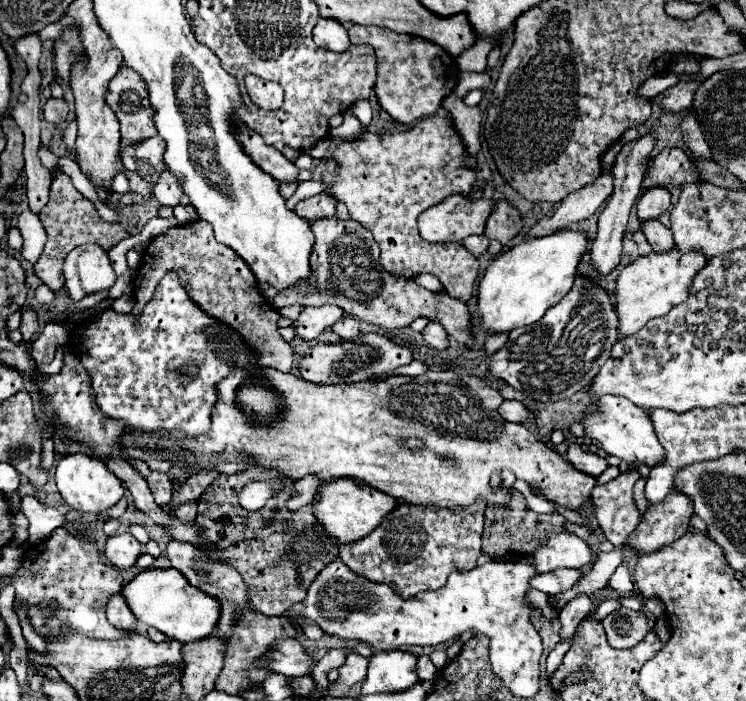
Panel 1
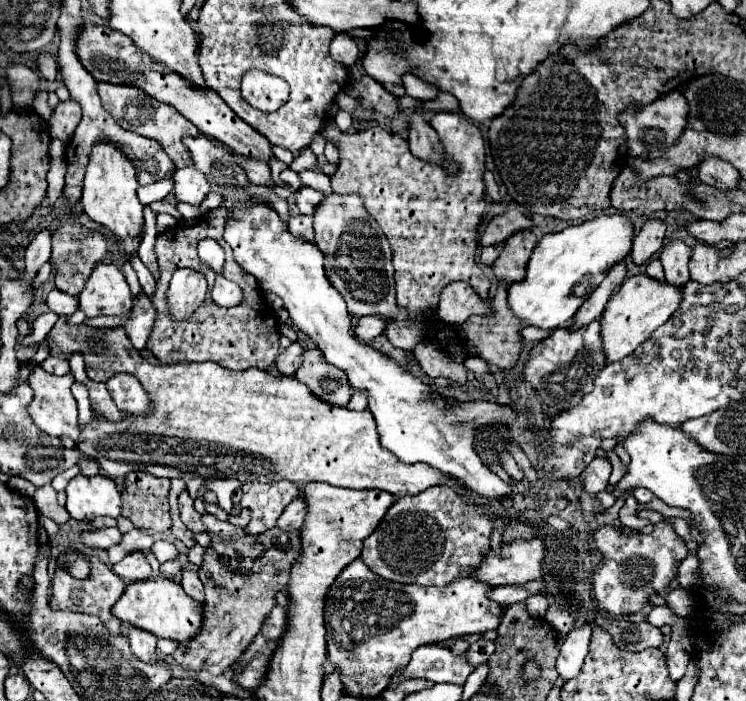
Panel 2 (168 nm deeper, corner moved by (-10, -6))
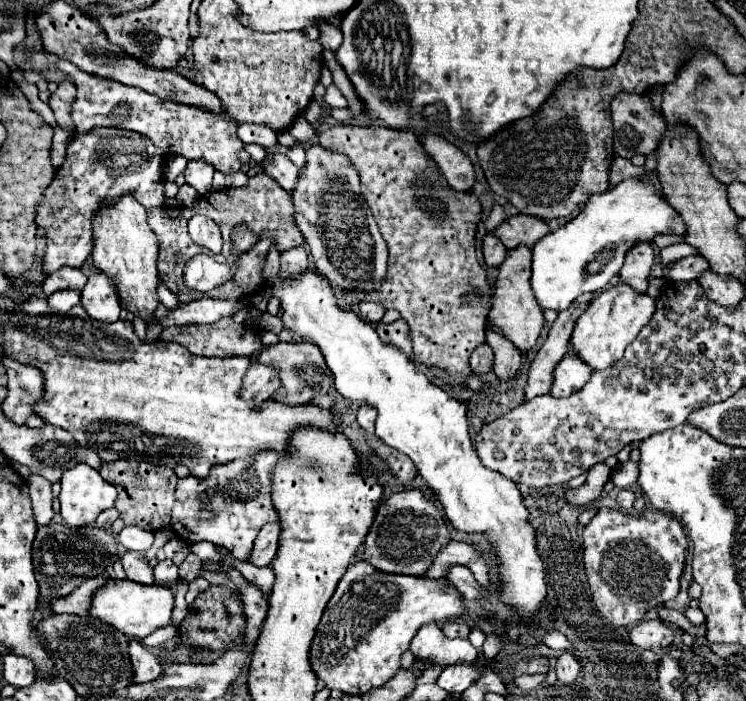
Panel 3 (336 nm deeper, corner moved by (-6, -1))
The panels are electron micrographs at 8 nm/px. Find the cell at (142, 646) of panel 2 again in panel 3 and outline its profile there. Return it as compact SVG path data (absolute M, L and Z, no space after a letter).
M131 639L129 641L129 655L131 655L131 663L133 663L133 671L135 671L135 683L147 683L153 681L155 677L159 677L163 673L163 659L155 653L151 653L141 641Z

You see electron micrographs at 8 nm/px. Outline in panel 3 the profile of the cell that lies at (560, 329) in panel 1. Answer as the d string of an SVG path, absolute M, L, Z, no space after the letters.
M571 349L555 367L553 385L549 393L553 397L569 397L589 381L589 375L591 367L587 367L585 361L579 361L577 353Z

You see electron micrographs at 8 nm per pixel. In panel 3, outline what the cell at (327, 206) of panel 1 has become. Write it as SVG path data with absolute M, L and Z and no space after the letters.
M273 153L273 161L265 165L265 173L271 179L275 179L289 195L293 193L299 179L299 167L295 167L287 155L279 155L279 153Z

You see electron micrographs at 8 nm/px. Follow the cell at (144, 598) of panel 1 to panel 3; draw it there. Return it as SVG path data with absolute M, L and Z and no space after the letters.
M111 579L105 587L101 587L93 595L91 615L113 625L127 637L143 639L161 627L173 625L173 607L175 607L175 595L165 585L149 587L143 583L133 583L131 579Z

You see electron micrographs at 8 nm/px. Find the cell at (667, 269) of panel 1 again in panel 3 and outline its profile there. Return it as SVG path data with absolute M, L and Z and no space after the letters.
M619 283L599 293L591 301L589 309L579 317L575 325L571 345L591 369L605 369L623 357L627 345L633 343L633 339L639 335L641 327L649 323L653 313L655 313L655 299L651 295L635 293L631 285Z

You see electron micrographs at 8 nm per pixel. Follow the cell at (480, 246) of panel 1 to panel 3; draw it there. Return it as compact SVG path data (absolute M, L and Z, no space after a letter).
M487 233L483 237L483 257L485 257L485 265L499 267L503 263L503 259L505 259L505 253L507 253L505 245L495 235Z

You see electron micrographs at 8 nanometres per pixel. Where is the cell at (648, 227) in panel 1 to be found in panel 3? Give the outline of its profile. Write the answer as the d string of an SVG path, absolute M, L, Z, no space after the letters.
M695 255L695 257L677 259L665 265L663 273L669 281L691 281L691 279L697 279L703 271L707 271L707 267L709 267L707 259L701 255Z

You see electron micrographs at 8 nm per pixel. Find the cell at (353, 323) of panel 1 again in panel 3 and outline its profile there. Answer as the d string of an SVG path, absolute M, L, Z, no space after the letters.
M359 303L359 315L371 323L371 325L377 325L381 321L381 317L385 315L385 309L377 303Z

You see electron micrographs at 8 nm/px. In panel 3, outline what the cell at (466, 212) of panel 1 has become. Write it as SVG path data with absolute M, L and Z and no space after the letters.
M513 215L509 219L505 219L495 231L493 231L507 249L513 249L521 243L533 247L543 235L549 233L549 225L547 221L539 219L539 217L531 217L531 215Z

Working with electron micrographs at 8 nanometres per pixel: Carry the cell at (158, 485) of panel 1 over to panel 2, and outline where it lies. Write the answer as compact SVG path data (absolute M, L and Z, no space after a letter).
M131 472L123 482L123 510L121 516L129 518L135 528L153 534L171 528L169 512L169 480L155 478L143 472Z

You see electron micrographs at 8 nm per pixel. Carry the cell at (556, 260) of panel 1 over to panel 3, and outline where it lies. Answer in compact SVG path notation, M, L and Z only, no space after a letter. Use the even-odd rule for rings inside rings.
M627 179L611 191L591 197L575 219L535 243L531 277L533 295L541 309L563 311L579 295L603 289L611 277L619 273L625 253L637 241L653 241L657 233L685 235L685 231L679 213L657 195L653 185ZM589 263L595 263L595 273L589 273Z

